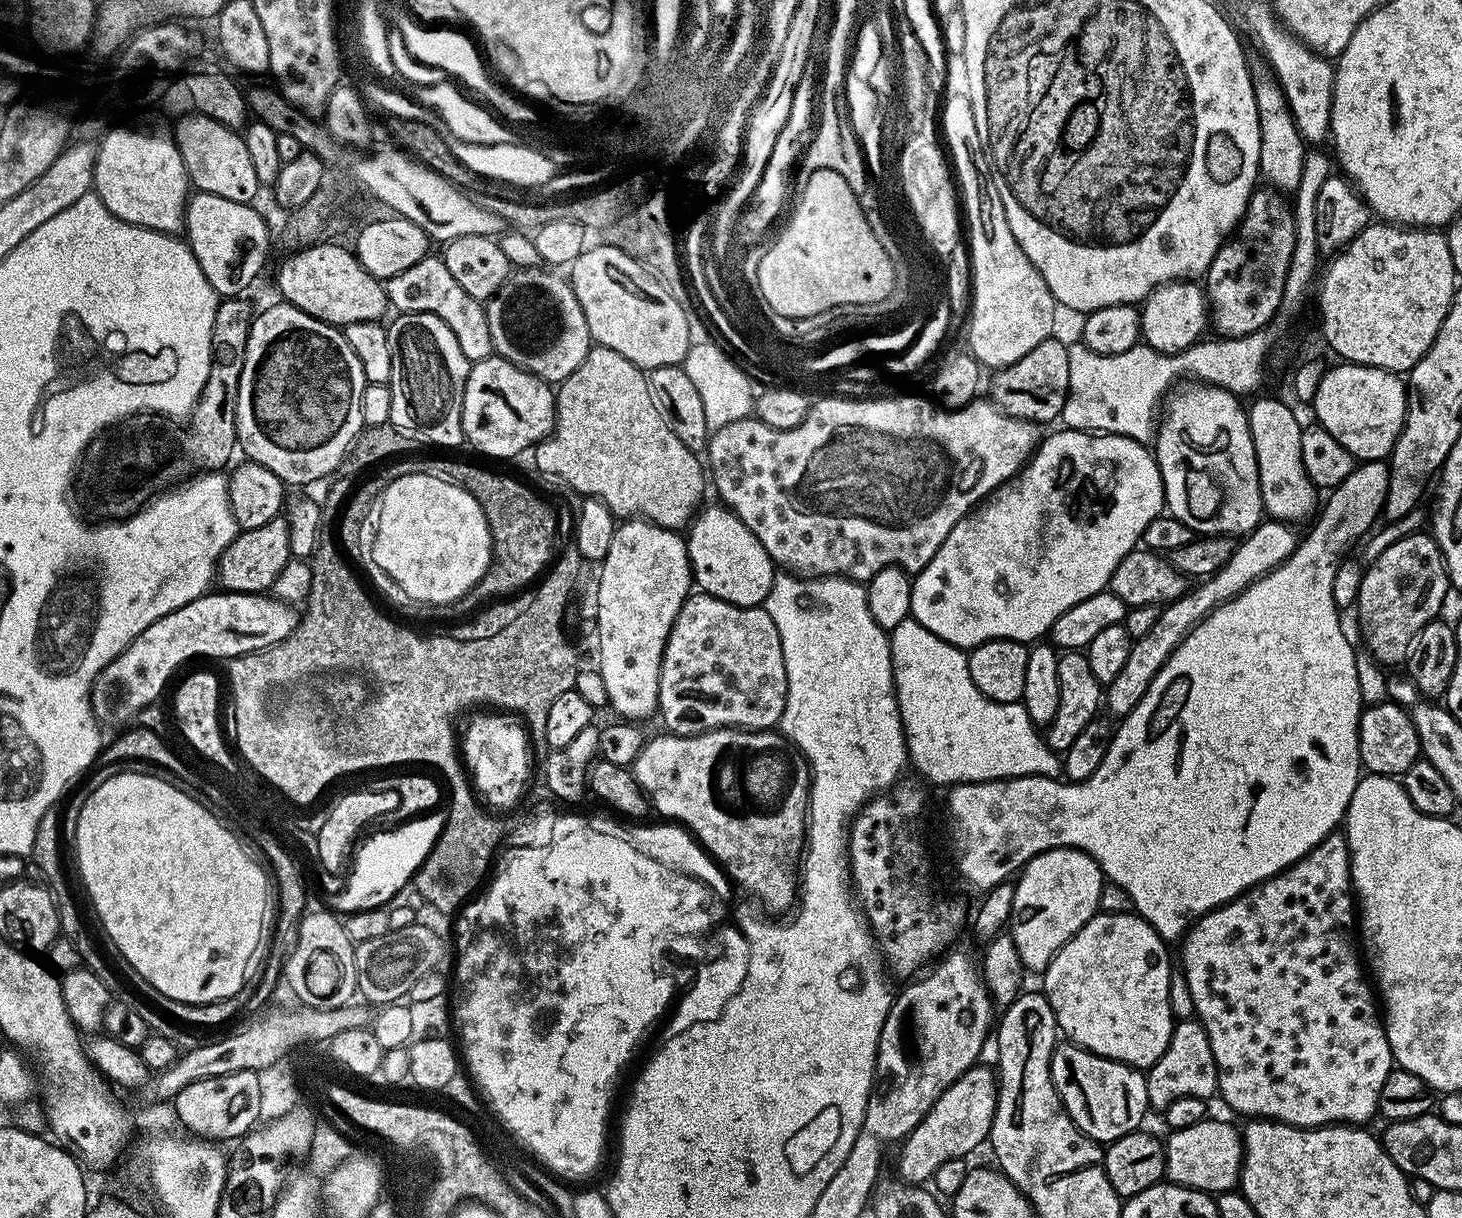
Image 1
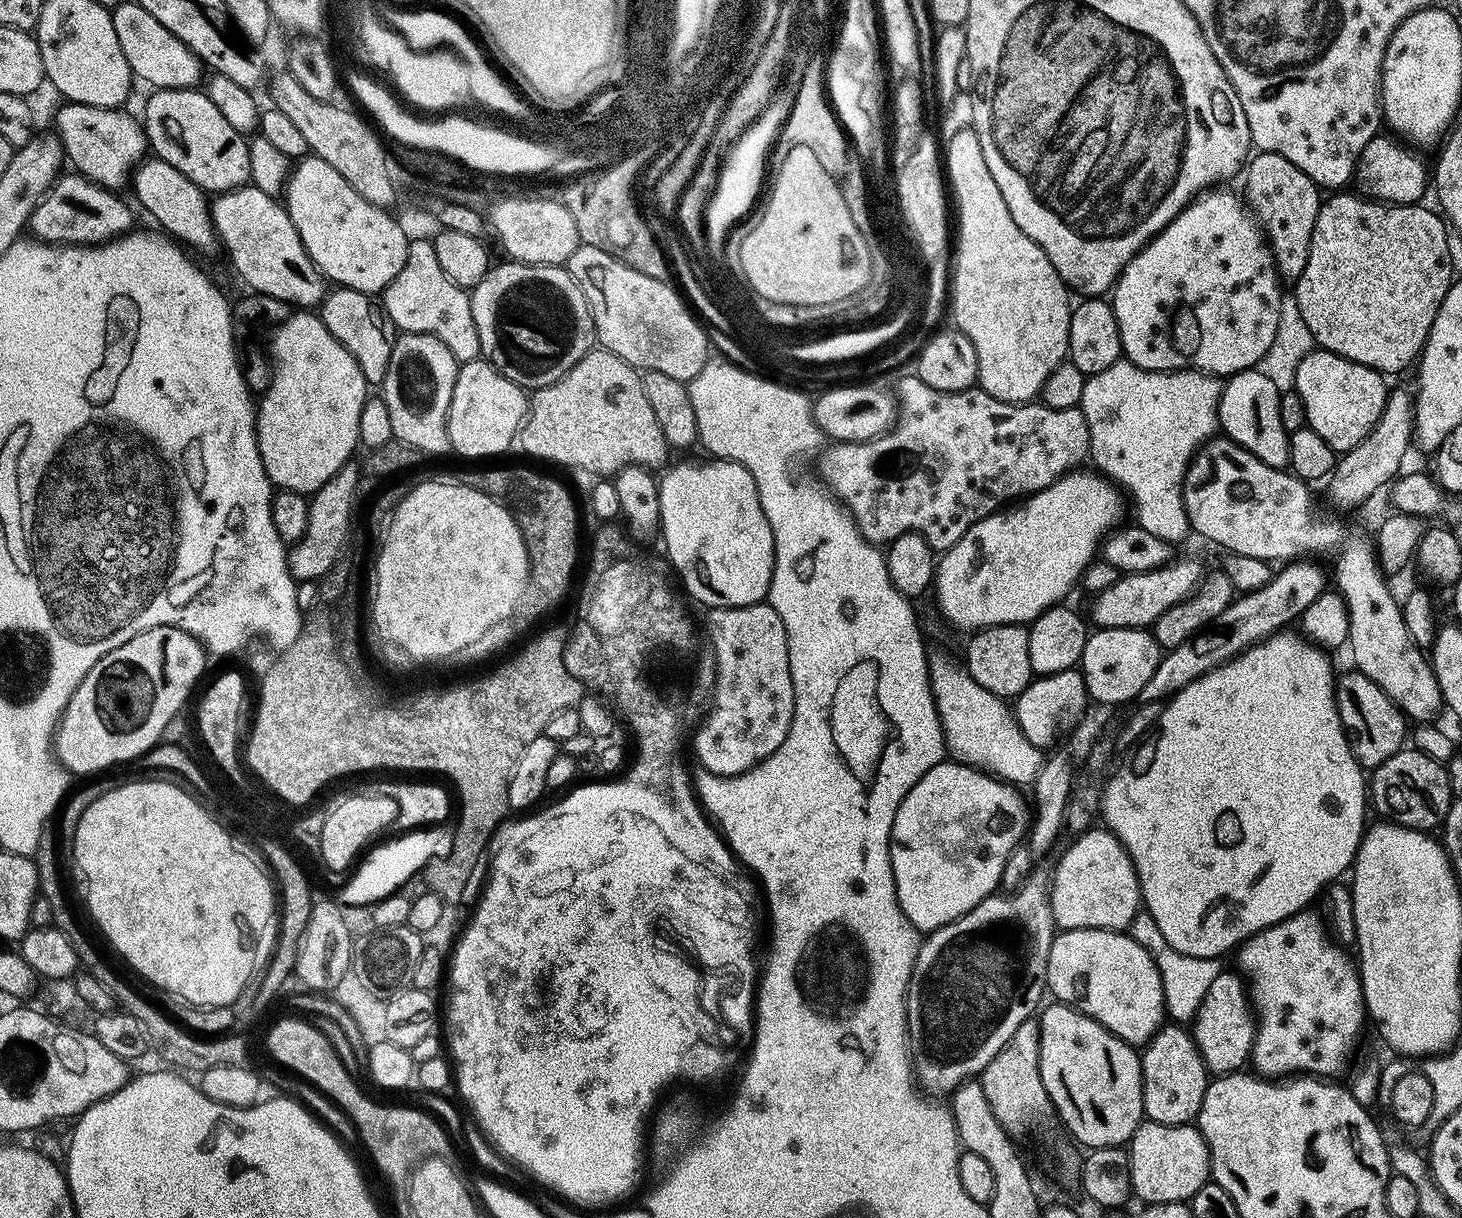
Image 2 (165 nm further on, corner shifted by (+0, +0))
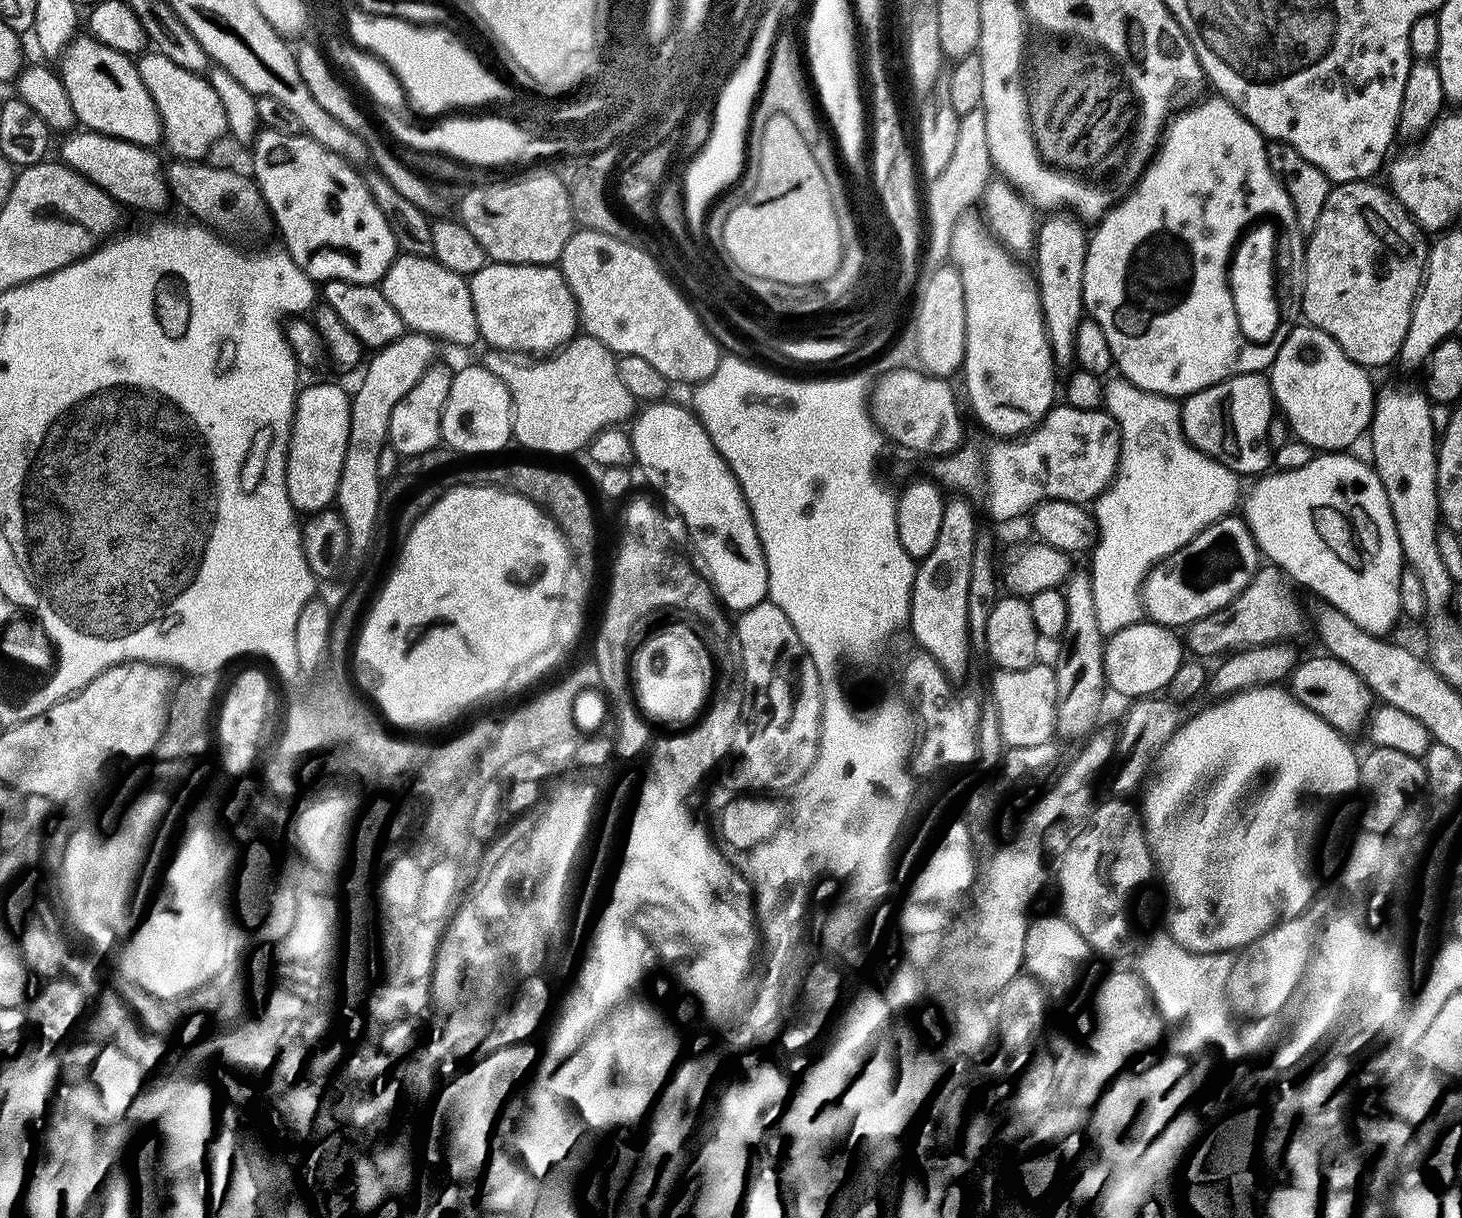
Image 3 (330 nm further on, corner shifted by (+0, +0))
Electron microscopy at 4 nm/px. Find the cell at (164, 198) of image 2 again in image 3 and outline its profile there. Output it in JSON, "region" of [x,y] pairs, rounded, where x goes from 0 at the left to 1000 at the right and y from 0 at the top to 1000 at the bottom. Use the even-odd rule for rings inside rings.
{"region":[[[50,108],[43,112],[44,119],[42,120],[40,128],[44,135],[53,144],[57,144],[64,153],[68,154],[82,169],[88,167],[90,171],[99,171],[101,174],[107,174],[116,167],[111,131],[109,135],[103,121],[88,115],[81,115],[77,112],[71,112],[68,108],[54,108]]]}

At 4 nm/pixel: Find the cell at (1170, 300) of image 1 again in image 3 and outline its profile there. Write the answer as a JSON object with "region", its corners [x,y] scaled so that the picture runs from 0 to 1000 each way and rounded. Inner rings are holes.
{"region":[[[829,77],[827,82],[823,82],[805,91],[799,99],[793,119],[782,140],[774,154],[771,155],[770,160],[764,163],[748,186],[750,187],[748,190],[746,189],[746,196],[744,198],[740,225],[741,256],[748,264],[751,264],[751,268],[754,268],[756,273],[756,282],[759,283],[763,305],[781,320],[802,327],[816,325],[819,320],[825,320],[843,309],[849,309],[853,305],[864,306],[869,303],[877,281],[880,281],[885,268],[884,259],[890,259],[889,245],[892,241],[893,194],[889,190],[885,169],[882,166],[881,157],[878,155],[876,145],[870,140],[867,132],[866,112],[837,79]]]}

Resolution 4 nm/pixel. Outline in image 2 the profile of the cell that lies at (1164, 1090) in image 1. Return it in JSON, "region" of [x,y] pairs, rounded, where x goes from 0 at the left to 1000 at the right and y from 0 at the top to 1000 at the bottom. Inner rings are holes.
{"region":[[[837,796],[833,800],[822,819],[814,841],[815,854],[821,863],[826,879],[832,883],[847,880],[854,873],[860,843],[857,828],[855,827],[852,805],[845,797],[843,798]]]}

